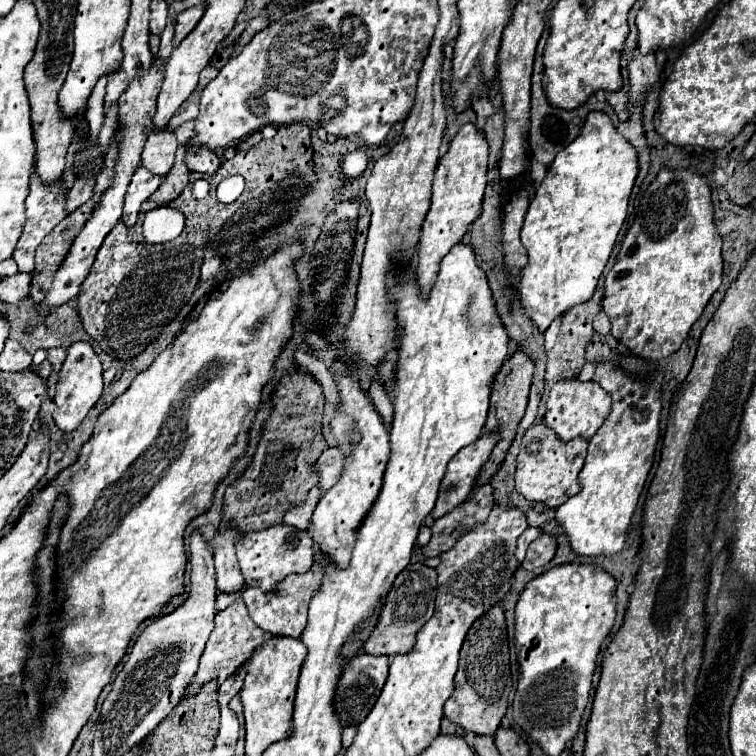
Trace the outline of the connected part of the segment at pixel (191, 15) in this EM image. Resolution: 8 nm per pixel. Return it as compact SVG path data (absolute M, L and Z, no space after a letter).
M197 4L185 12L181 12L177 16L177 24L175 24L175 38L173 38L173 46L179 46L181 40L197 26L197 22L203 18L205 14L205 4Z

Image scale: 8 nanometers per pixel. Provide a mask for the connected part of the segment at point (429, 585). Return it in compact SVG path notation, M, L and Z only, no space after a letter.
M421 562L409 564L393 582L393 588L385 600L381 618L371 638L363 644L363 652L371 656L397 656L407 654L415 646L417 630L433 616L437 596L437 572Z

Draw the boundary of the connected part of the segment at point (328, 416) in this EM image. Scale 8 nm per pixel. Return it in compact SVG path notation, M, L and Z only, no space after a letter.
M299 348L299 350L295 353L295 360L300 368L304 368L305 370L307 369L307 371L322 385L325 395L322 420L323 435L325 435L325 440L327 442L330 443L333 440L333 444L337 444L337 441L332 436L328 427L329 422L333 418L340 402L333 373L320 358L318 358L316 355L307 353L307 351L302 348Z

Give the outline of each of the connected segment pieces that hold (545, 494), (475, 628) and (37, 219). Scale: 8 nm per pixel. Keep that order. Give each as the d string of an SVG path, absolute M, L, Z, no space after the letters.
M545 424L531 426L523 434L521 450L517 456L515 490L523 494L529 502L543 502L549 508L559 508L581 490L577 476L583 468L585 452L587 440L571 440L571 444L563 444Z
M499 604L479 616L469 628L461 646L459 670L455 676L455 692L445 702L445 718L459 724L467 732L481 736L493 736L507 710L507 698L511 692L511 666L509 666L509 642L505 612Z
M31 170L31 192L25 200L27 224L13 252L13 260L17 262L19 272L33 274L37 246L65 218L65 198L67 190L61 188L61 180L59 184L55 184L55 188L43 188L43 184L35 180L35 170Z

